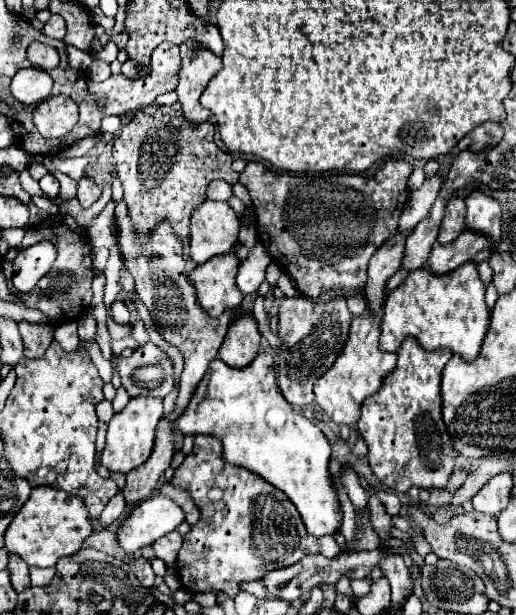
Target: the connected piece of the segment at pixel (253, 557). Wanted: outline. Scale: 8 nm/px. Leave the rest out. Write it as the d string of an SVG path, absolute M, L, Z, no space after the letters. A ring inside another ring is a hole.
M198 434L198 436L194 436L194 442L196 444L194 444L192 454L188 454L184 458L184 462L176 468L174 478L172 478L174 486L190 490L190 496L194 496L194 502L202 512L200 522L196 526L192 526L190 532L184 536L184 544L176 558L176 574L188 592L194 592L194 594L212 592L214 596L224 592L228 598L234 598L240 592L242 582L262 580L268 570L292 566L306 554L336 556L342 552L352 552L352 550L356 552L356 550L368 550L368 548L380 546L380 536L376 534L376 530L370 524L368 508L364 508L362 512L356 512L356 540L354 540L354 544L346 544L346 548L342 550L336 544L336 540L330 536L322 536L322 538L310 536L304 528L304 522L302 522L298 510L294 510L294 504L278 488L270 486L264 478L250 474L250 470L238 470L238 466L226 466L220 458L222 446L218 446L216 438L206 438L204 434ZM214 486L218 486L224 492L224 498L220 502L208 500L208 490Z

